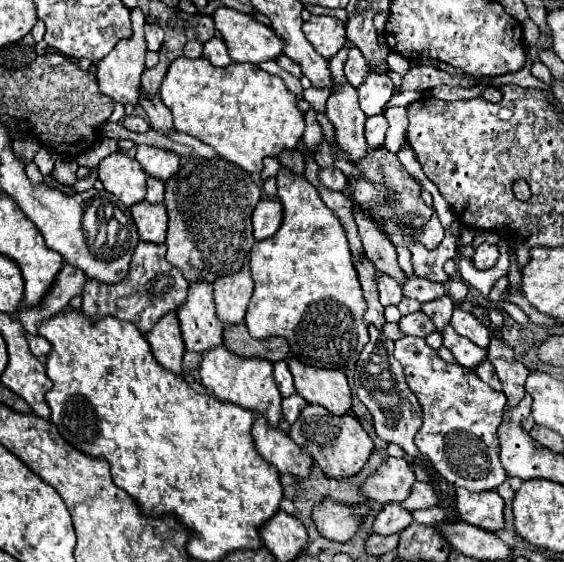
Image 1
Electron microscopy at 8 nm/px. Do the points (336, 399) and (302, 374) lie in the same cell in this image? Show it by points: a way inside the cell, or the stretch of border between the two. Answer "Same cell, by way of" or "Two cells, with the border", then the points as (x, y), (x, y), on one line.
Same cell, by way of (316, 388)

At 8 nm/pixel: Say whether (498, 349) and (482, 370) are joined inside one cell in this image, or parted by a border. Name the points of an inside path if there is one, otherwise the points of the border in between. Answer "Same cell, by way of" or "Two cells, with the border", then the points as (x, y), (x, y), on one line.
Two cells, with the border (488, 360), (493, 364), (496, 374), (499, 376), (500, 382), (503, 384), (502, 392)

